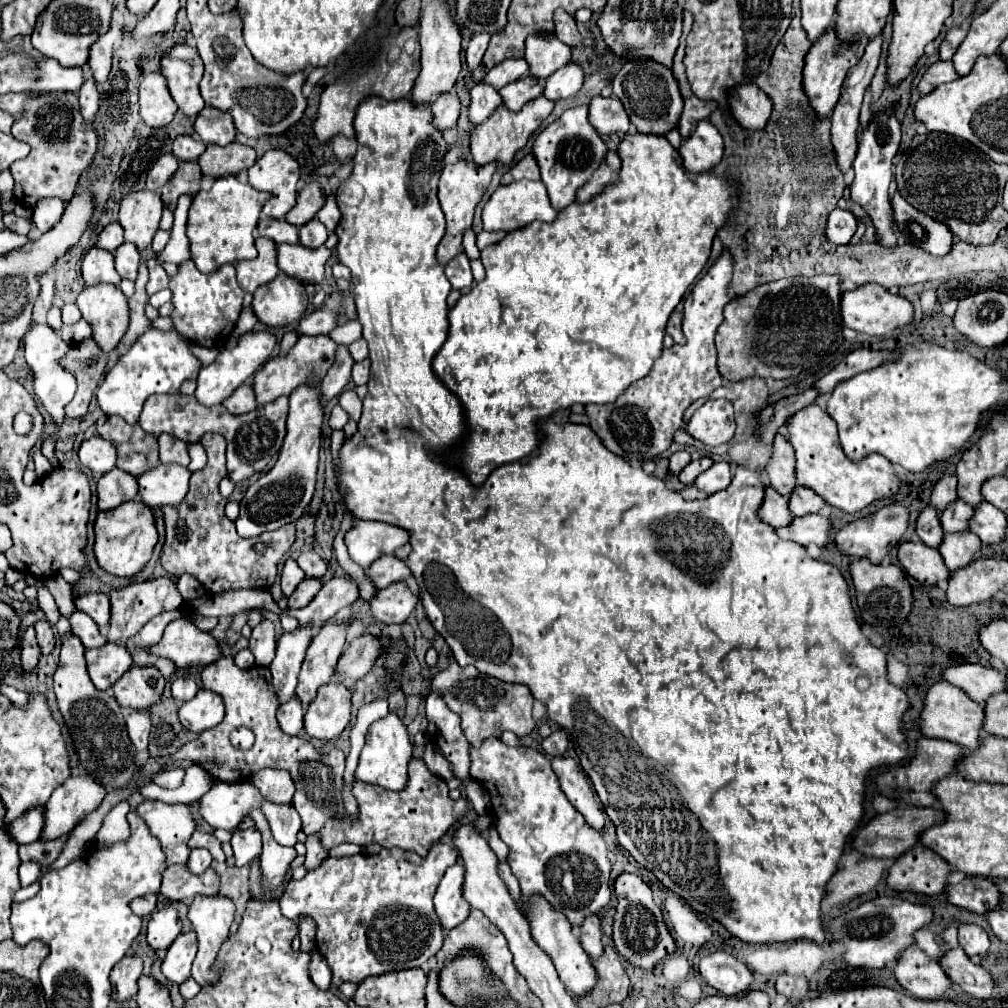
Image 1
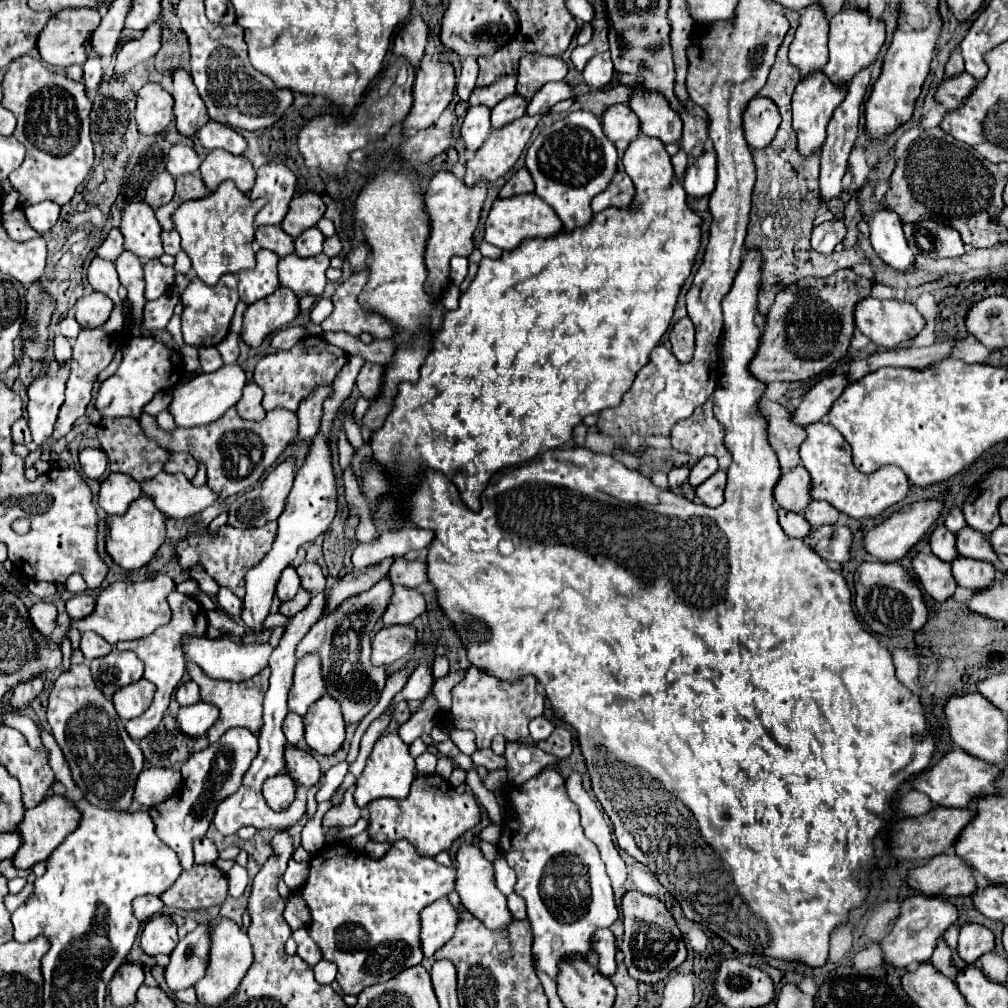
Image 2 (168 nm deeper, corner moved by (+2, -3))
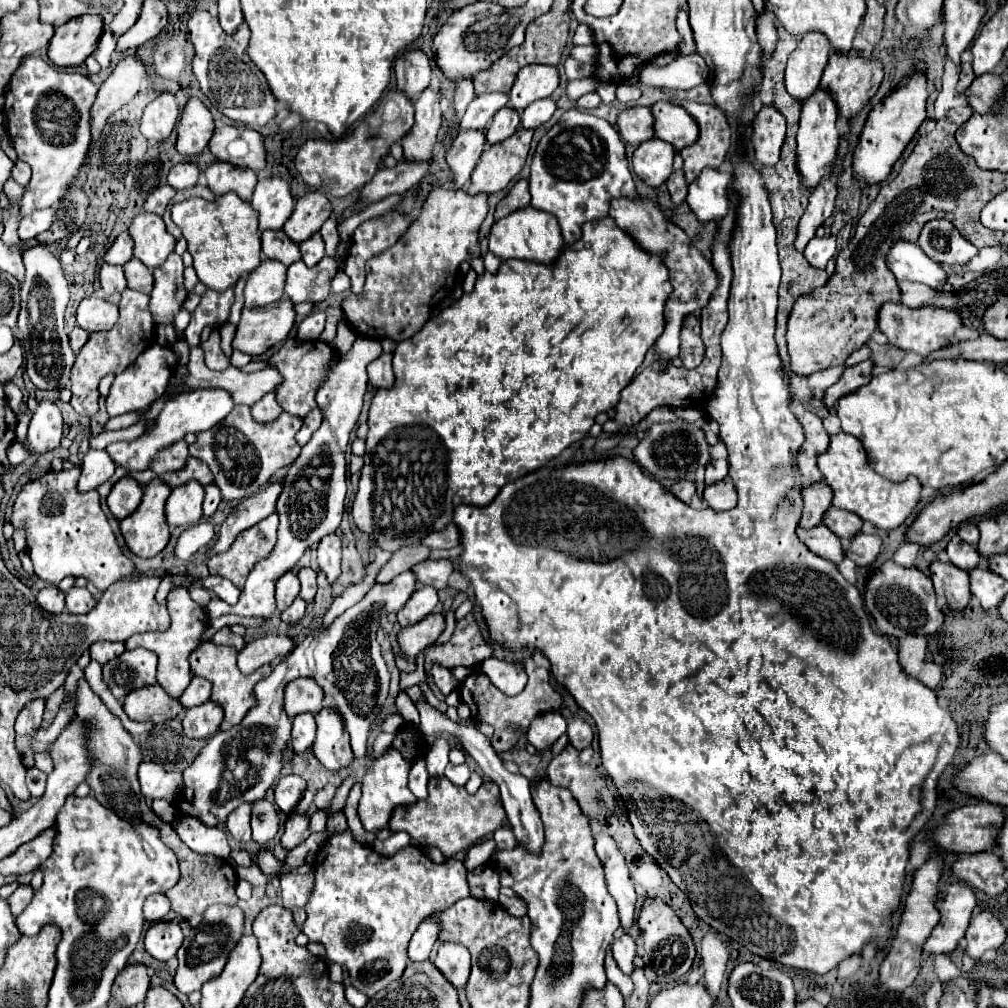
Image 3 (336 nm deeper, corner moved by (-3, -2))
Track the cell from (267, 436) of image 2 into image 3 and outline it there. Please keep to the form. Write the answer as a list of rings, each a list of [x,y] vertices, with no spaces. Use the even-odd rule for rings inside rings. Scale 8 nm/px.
[[[235,405],[235,409],[217,423],[217,427],[197,435],[197,441],[189,445],[189,455],[199,457],[209,465],[223,501],[245,499],[257,493],[277,469],[291,465],[297,459],[301,447],[295,441],[295,433],[301,429],[301,423],[303,421],[299,417],[285,411],[271,423],[257,423],[253,421],[247,405]]]

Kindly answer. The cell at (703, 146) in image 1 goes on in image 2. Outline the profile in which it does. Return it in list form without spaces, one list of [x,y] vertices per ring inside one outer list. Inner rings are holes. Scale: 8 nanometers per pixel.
[[[704,152],[700,158],[690,162],[684,176],[684,190],[688,196],[704,198],[710,196],[716,186],[716,154]]]

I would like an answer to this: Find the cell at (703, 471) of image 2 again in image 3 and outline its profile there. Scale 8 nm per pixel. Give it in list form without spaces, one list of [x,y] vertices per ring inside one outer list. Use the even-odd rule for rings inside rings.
[[[725,459],[709,461],[709,465],[705,467],[705,485],[717,483],[717,481],[721,481],[725,477],[727,477],[727,461]]]

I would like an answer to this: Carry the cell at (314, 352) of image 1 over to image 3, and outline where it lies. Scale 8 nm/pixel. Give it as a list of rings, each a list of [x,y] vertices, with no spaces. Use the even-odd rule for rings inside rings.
[[[287,339],[283,343],[283,347],[269,359],[269,367],[281,371],[281,385],[277,387],[277,403],[281,405],[283,411],[297,415],[297,417],[305,417],[311,409],[317,407],[315,403],[315,395],[317,389],[321,387],[321,383],[325,383],[329,369],[333,367],[333,361],[337,363],[337,353],[331,345],[327,345],[325,341],[303,341],[297,343],[295,339]]]

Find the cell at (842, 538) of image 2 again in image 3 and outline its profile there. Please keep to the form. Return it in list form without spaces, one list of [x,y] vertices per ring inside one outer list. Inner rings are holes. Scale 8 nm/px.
[[[857,533],[845,543],[845,557],[853,559],[857,565],[871,565],[881,551],[881,539],[877,535]]]

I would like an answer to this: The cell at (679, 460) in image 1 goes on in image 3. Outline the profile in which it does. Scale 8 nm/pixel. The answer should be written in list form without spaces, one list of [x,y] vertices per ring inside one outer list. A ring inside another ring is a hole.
[[[681,479],[677,481],[671,489],[669,489],[673,495],[677,495],[679,499],[683,499],[685,503],[691,503],[693,495],[695,495],[695,483],[689,481],[689,479]]]

